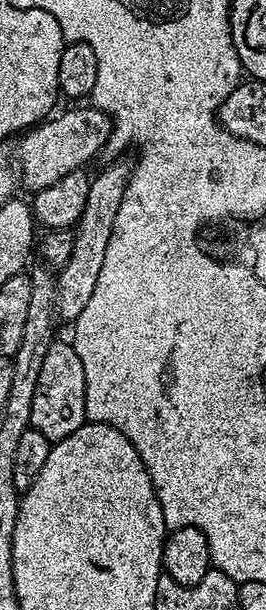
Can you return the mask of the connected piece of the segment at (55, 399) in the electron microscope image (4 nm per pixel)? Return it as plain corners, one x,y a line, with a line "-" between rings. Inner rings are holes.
56,340
45,352
45,360
41,360
37,388
33,392
30,429
41,432
41,436
54,444
65,440
65,436
73,436
73,432
77,432
77,428
86,421
85,368
81,364
81,356
77,356
70,341

